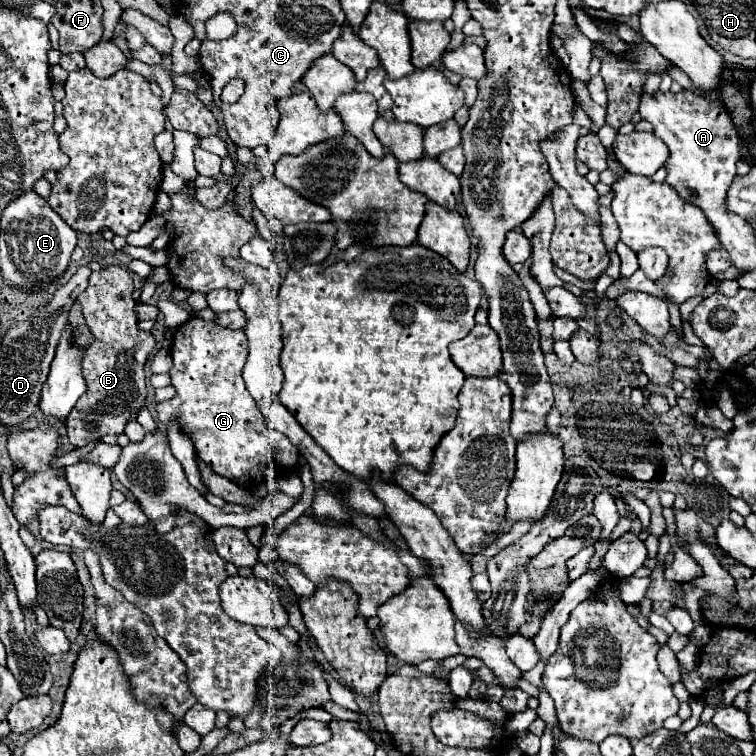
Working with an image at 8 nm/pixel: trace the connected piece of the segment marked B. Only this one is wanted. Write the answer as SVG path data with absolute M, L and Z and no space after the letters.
M105 266L101 272L93 272L89 276L87 290L77 298L93 334L93 342L85 348L81 362L87 392L67 416L67 434L75 448L83 448L107 434L123 434L125 424L135 420L139 410L145 406L145 362L155 346L155 340L151 332L137 328L135 300L131 296L133 288L131 272L125 266Z

